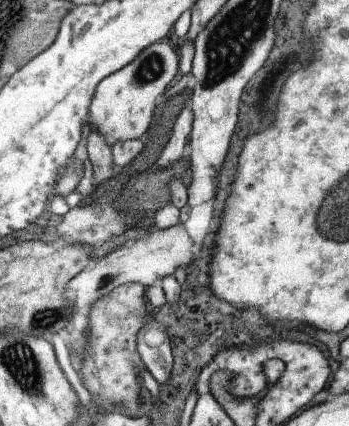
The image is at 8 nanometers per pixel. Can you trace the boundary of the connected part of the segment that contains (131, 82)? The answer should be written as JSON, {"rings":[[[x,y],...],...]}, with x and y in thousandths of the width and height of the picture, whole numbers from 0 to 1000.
{"rings":[[[464,96],[427,106],[358,160],[301,181],[278,200],[255,251],[255,291],[266,289],[266,298],[295,317],[312,345],[335,331],[401,326],[433,293],[447,263],[450,228],[467,223],[479,200],[499,197],[499,183],[513,178],[513,129],[496,113]]]}

